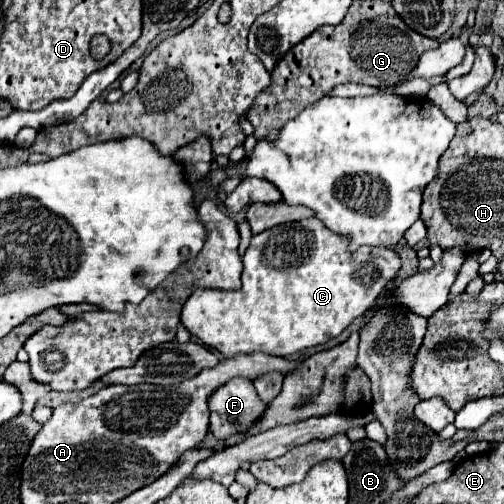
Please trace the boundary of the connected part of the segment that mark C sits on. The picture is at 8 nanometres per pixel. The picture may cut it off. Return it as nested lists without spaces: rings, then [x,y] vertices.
[[[307,218],[291,224],[279,224],[257,236],[243,256],[243,288],[241,290],[215,290],[197,288],[185,302],[181,312],[183,326],[223,356],[235,356],[239,352],[253,354],[265,352],[271,356],[291,356],[305,348],[327,342],[339,336],[355,318],[369,310],[381,290],[395,278],[401,268],[401,260],[393,248],[377,248],[371,254],[371,246],[361,246],[349,252],[349,238],[333,234],[317,218]]]

